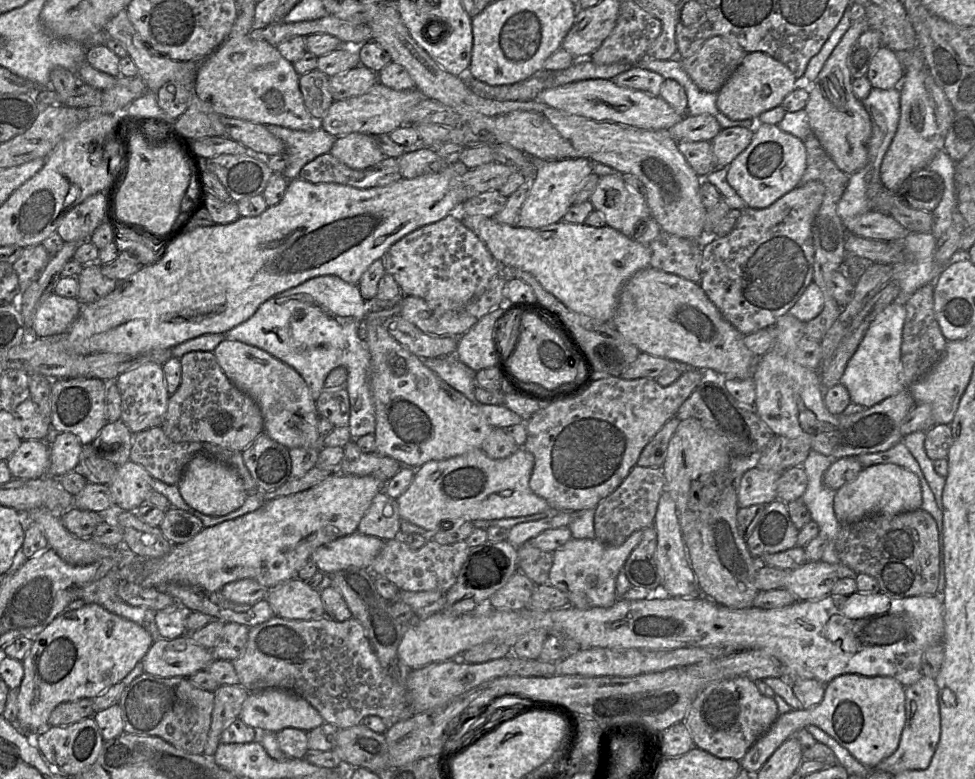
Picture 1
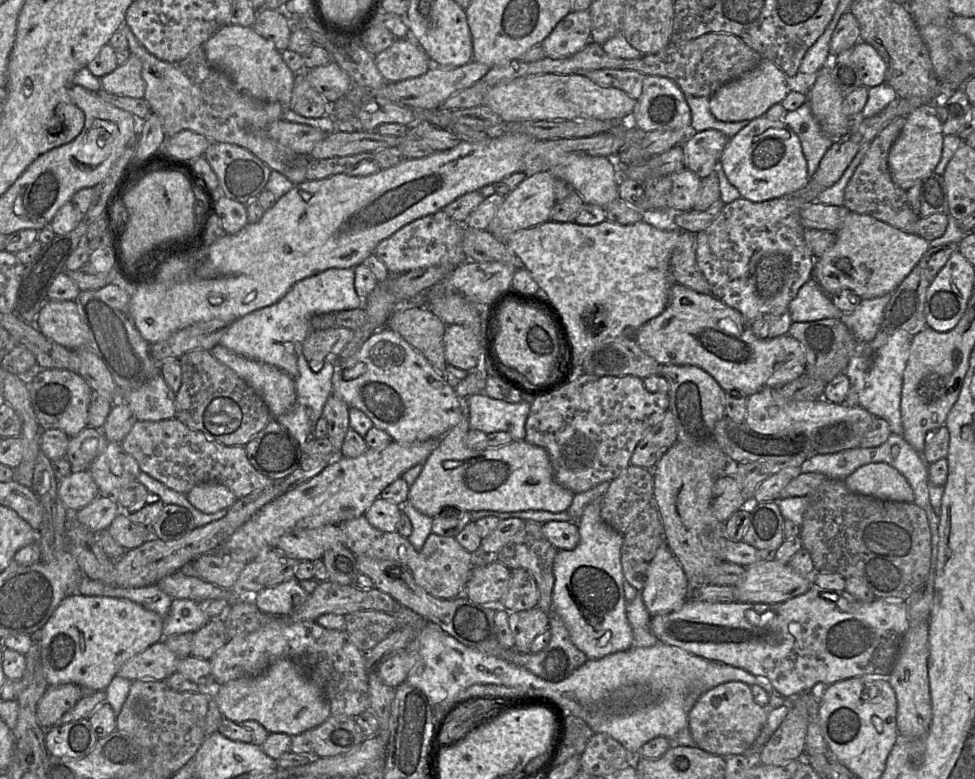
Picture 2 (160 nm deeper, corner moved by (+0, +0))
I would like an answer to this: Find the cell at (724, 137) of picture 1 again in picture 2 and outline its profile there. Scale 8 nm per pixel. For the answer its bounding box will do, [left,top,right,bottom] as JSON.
[681,130,729,179]

